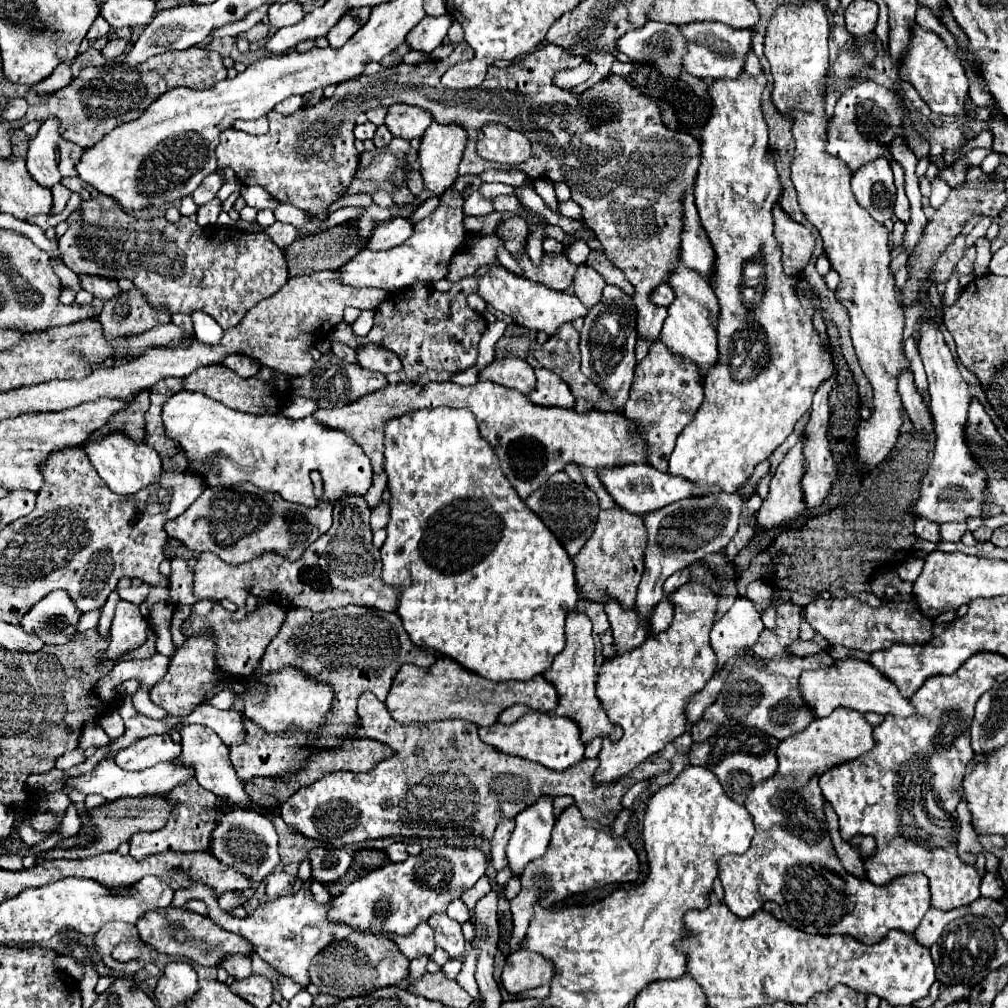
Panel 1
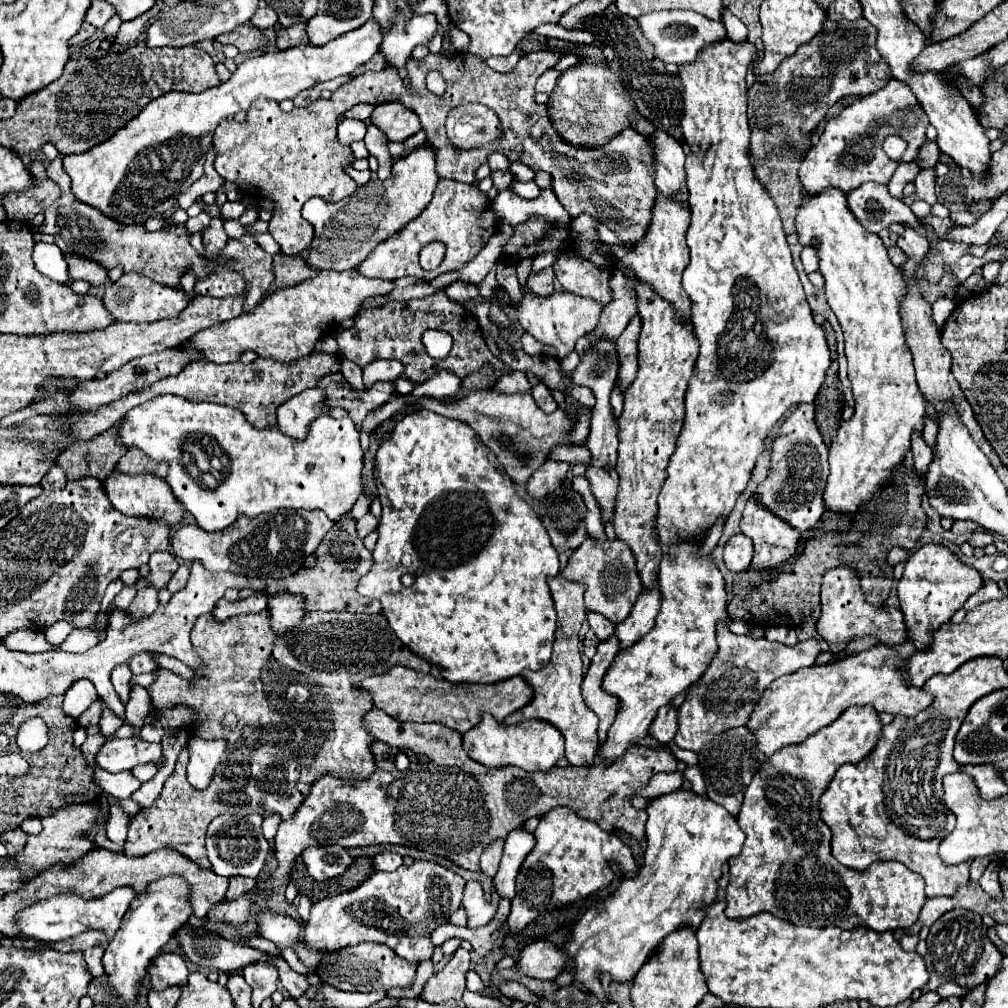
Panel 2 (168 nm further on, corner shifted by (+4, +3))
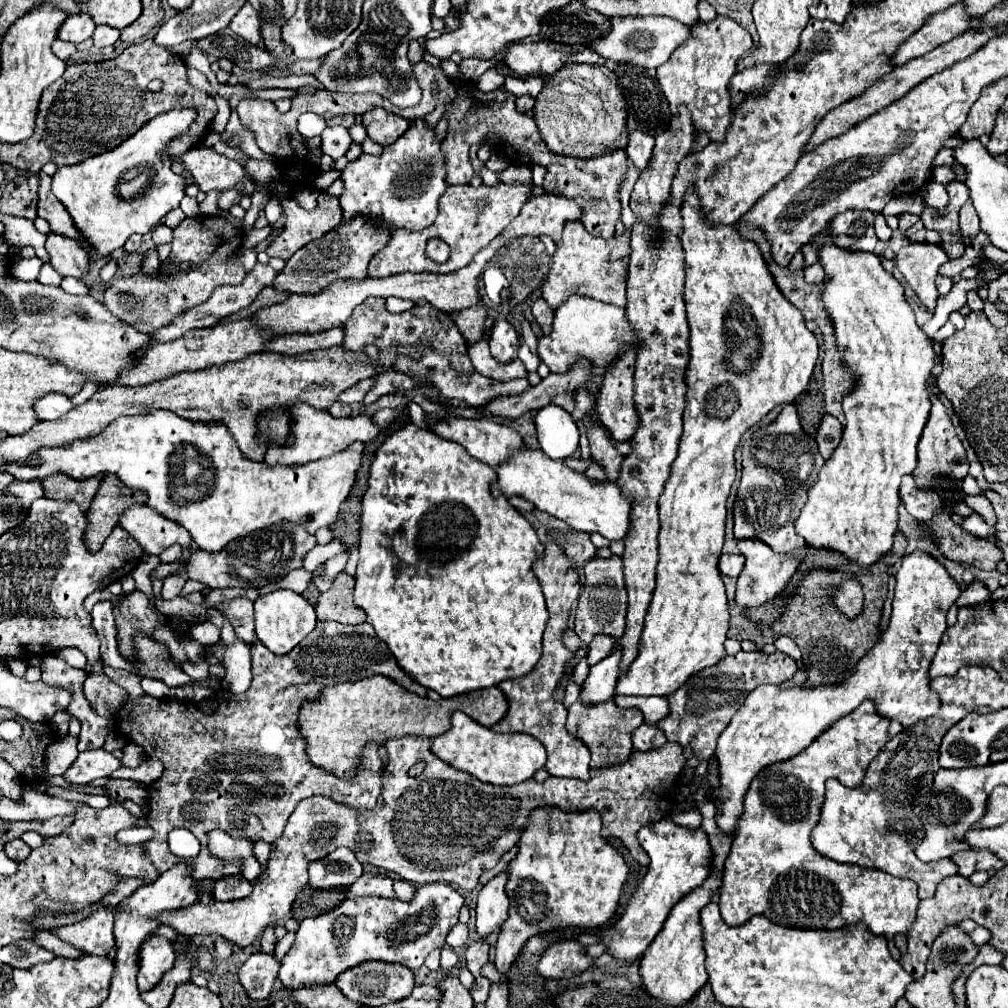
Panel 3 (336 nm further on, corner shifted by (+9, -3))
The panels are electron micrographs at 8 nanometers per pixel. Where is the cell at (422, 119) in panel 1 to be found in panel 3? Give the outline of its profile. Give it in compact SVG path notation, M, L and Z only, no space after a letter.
M380 107L364 113L362 119L364 119L364 127L368 131L368 137L380 145L394 143L400 135L404 135L404 131L408 131L408 123L410 123L408 119L388 113Z

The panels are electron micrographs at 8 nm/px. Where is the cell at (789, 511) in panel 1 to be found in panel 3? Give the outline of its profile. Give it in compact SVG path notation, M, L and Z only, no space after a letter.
M738 539L738 549L746 557L744 571L738 577L738 587L736 587L736 603L740 607L756 607L762 605L776 595L784 591L784 585L792 579L794 571L798 569L798 559L790 553L776 555L766 543L760 543L756 539Z

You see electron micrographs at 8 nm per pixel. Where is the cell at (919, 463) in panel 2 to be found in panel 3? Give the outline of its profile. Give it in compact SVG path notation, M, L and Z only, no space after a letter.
M910 473L902 479L900 487L900 499L906 505L906 511L916 517L918 521L928 521L942 511L944 499L934 489L922 489L916 485L916 477Z

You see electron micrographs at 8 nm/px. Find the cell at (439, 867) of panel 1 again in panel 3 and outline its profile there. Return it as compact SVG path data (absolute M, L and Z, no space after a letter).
M448 883L418 885L412 901L384 897L356 897L342 901L336 909L318 917L308 917L296 931L296 941L282 959L280 981L284 987L298 989L308 985L328 985L334 979L368 959L400 963L418 969L430 951L444 947L448 931L458 923L464 897Z

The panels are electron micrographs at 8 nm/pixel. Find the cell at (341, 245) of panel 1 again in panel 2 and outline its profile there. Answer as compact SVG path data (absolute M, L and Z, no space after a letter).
M277 253L275 261L273 261L273 275L275 275L273 285L267 289L267 293L263 297L271 295L277 289L299 285L305 279L315 277L317 273L309 273L309 269L305 269L305 265L301 265L301 257L285 257L285 255Z

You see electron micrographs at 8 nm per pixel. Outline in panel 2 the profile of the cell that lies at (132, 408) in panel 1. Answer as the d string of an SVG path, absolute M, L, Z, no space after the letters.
M107 431L93 437L93 441L71 445L65 453L61 453L61 457L57 457L55 465L63 467L69 481L83 477L105 481L125 451L127 449L121 449L121 445L117 445L117 431Z

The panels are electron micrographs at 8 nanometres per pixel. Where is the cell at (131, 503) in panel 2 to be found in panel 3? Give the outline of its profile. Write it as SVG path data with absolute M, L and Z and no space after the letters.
M146 503L128 507L128 511L120 515L120 527L126 529L150 555L160 555L174 543L186 549L192 547L192 537L184 527L172 523L172 519L164 519L164 515L146 507Z

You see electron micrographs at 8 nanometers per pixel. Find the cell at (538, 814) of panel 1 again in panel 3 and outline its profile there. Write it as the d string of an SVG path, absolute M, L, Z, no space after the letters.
M500 871L494 879L490 879L478 893L476 905L476 927L480 937L488 937L494 933L508 917L510 899L504 891L508 879L508 871Z

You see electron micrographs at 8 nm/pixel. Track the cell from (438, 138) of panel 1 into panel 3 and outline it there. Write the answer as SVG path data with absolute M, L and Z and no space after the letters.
M356 215L352 223L340 223L332 231L324 233L322 239L312 239L312 243L304 245L296 251L288 261L282 273L276 275L274 287L290 293L318 293L336 279L364 279L368 277L368 261L376 251L386 247L392 231L388 227L380 227L380 223L364 223Z

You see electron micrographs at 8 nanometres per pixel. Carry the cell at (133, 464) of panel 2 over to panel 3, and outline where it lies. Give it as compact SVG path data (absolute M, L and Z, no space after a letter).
M104 475L100 489L88 509L88 529L84 541L90 551L98 551L110 531L118 525L122 511L134 503L146 503L144 491L128 491L114 475Z

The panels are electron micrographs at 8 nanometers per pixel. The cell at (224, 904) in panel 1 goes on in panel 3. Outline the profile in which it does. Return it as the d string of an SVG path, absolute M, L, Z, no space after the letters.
M226 875L216 881L212 895L216 901L234 901L240 897L248 897L250 891L252 891L250 881L246 881L240 875Z

